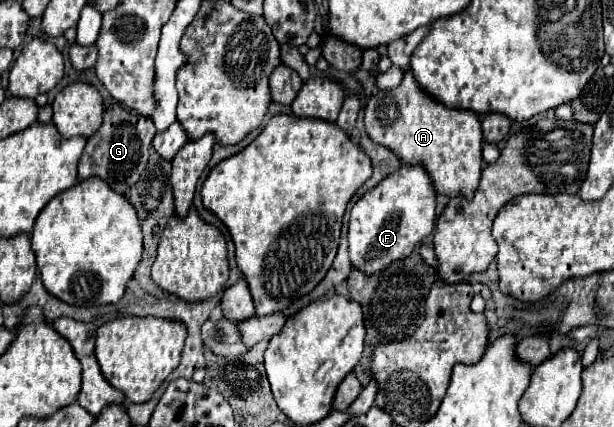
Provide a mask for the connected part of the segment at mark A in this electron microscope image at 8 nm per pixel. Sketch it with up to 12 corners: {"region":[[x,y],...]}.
{"region":[[404,73],[364,109],[368,137],[472,199],[482,131]]}

